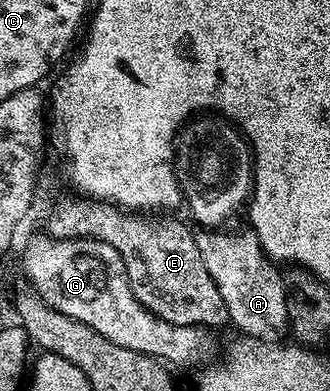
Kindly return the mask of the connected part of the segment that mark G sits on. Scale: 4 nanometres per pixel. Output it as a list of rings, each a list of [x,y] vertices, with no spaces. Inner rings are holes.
[[[41,235],[34,237],[26,245],[26,254],[22,257],[22,265],[26,268],[26,277],[35,293],[42,297],[56,311],[100,331],[106,339],[120,347],[128,347],[128,351],[140,351],[149,357],[161,359],[167,366],[198,365],[206,361],[214,353],[214,341],[205,328],[196,325],[173,325],[148,311],[136,299],[130,286],[128,271],[124,267],[124,259],[116,247],[107,241],[99,241],[89,237],[52,237]]]

